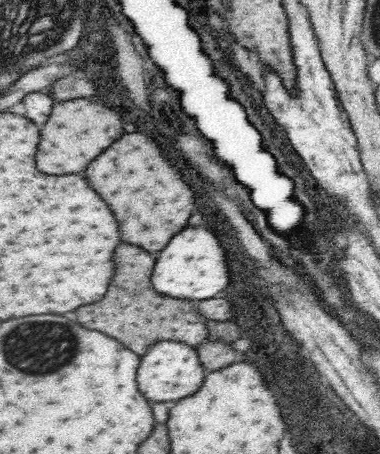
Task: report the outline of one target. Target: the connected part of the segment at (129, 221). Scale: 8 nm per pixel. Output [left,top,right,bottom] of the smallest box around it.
[86,134,194,252]

